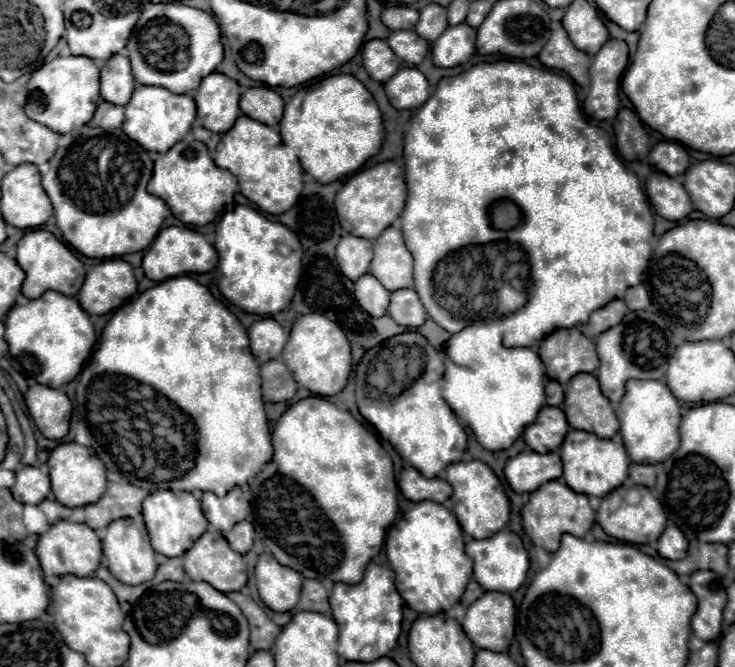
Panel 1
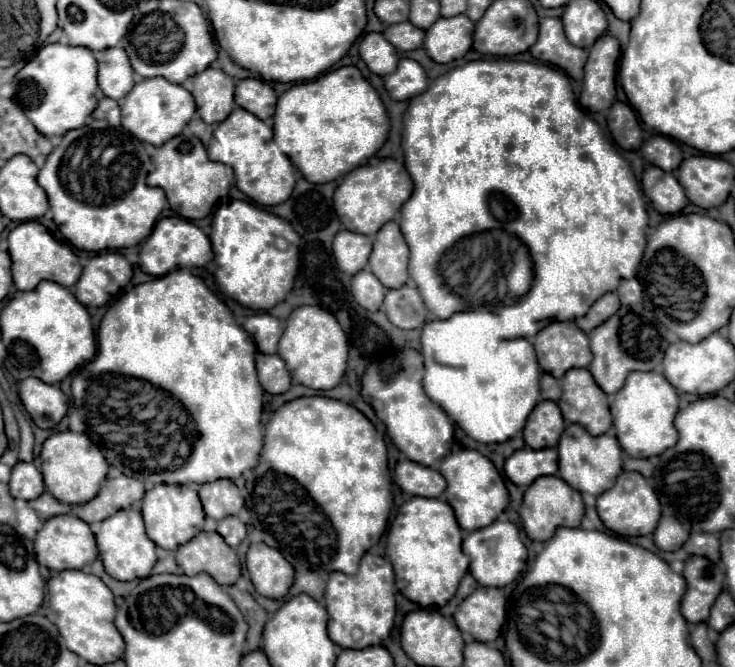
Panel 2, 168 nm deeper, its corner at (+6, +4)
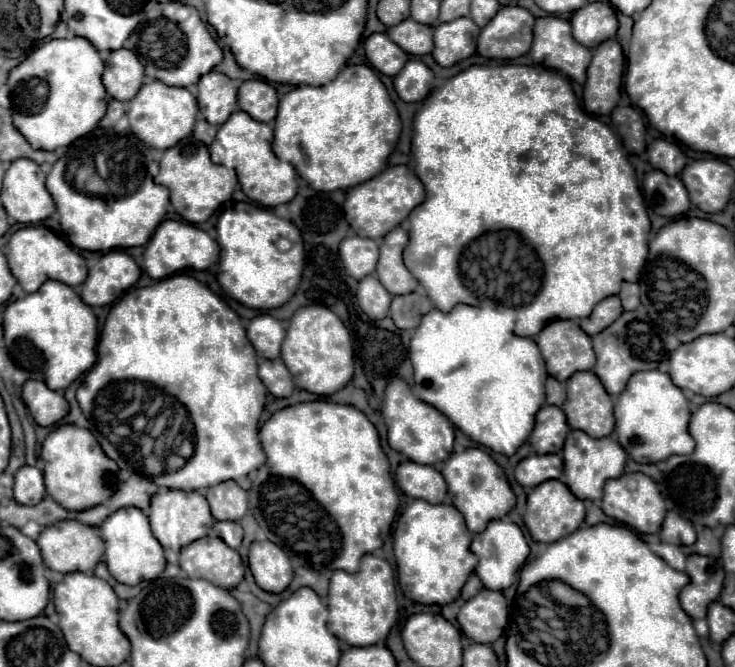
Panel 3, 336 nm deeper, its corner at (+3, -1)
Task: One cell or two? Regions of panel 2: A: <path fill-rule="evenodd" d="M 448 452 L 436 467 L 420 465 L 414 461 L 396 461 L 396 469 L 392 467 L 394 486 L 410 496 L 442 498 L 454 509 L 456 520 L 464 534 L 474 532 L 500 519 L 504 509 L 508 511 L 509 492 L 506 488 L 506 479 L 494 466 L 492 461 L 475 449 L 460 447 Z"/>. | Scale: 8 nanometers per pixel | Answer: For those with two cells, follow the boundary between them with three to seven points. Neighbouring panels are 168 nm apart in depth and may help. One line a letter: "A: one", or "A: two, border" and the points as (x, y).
A: two, border (437, 468), (446, 484), (442, 497)

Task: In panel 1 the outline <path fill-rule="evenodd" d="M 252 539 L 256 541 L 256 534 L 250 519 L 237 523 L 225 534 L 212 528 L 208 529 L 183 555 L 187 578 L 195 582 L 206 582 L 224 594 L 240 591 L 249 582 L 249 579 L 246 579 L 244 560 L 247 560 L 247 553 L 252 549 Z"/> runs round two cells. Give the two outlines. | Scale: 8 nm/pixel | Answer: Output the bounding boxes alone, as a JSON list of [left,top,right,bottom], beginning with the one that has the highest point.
[[223,519,256,557],[183,528,248,594]]

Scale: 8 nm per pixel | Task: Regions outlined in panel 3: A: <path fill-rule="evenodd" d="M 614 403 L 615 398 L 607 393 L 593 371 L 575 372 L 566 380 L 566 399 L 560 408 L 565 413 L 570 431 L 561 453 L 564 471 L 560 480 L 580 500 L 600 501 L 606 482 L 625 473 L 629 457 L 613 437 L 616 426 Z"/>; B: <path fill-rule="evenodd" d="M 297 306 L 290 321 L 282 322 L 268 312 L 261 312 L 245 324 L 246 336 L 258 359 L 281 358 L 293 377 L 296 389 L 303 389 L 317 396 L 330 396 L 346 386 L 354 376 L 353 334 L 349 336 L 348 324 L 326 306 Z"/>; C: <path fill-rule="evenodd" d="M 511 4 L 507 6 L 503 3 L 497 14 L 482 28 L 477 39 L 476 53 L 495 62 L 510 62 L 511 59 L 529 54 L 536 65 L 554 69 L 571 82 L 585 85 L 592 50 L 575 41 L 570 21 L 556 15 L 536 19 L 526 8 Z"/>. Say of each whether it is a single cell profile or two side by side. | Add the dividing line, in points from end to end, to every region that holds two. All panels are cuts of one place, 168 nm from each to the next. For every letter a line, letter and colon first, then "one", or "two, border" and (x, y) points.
A: two, border (570, 429), (581, 429), (592, 437), (612, 436)
B: two, border (286, 324), (285, 335), (279, 349), (280, 357)
C: two, border (536, 19), (533, 25), (533, 37), (528, 53)

